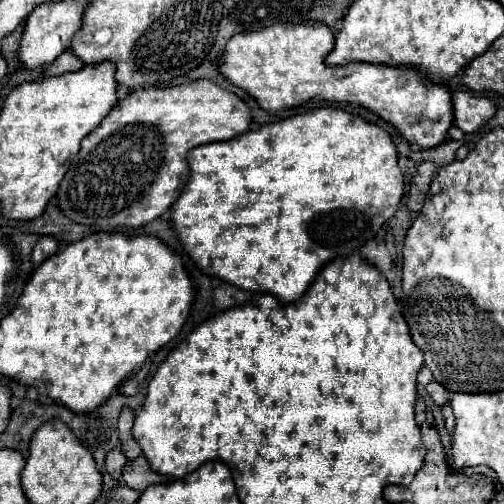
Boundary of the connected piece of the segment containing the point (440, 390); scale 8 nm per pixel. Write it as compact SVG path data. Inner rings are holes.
M436 382L428 384L428 386L426 386L426 392L430 394L430 398L432 398L440 408L442 408L442 406L446 406L446 404L450 402L450 392L448 392L444 386L436 384Z

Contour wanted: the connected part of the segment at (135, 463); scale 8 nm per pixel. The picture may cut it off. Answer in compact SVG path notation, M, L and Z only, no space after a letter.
M144 456L132 460L132 462L128 462L124 466L122 480L126 482L126 486L130 486L130 488L134 488L138 492L144 492L152 484L166 484L166 482L170 482L170 478L166 478L162 474L156 474L150 468L150 464L148 464L148 460Z

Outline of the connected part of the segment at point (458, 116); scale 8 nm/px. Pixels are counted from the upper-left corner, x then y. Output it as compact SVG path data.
M452 92L452 110L454 126L458 126L464 134L476 132L496 114L496 106L492 100L474 96L470 92Z

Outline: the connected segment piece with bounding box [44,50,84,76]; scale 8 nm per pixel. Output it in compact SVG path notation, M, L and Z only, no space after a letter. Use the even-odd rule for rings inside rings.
M66 50L50 66L44 68L44 76L58 76L58 74L64 74L64 72L76 72L82 66L84 64L70 50Z

